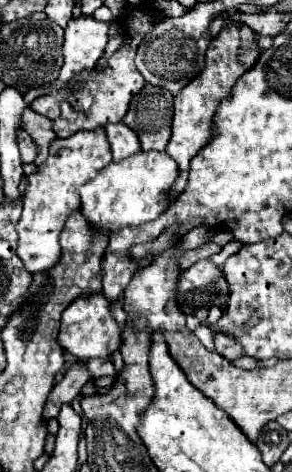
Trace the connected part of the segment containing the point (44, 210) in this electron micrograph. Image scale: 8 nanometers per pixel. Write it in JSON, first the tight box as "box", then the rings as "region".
{"box":[16,129,112,273],"region":[[[104,129],[80,131],[66,139],[54,139],[50,145],[48,159],[38,167],[36,173],[28,175],[28,189],[24,193],[22,217],[16,225],[18,231],[18,257],[24,261],[30,273],[44,273],[60,261],[60,243],[58,237],[64,229],[66,219],[80,207],[78,189],[96,177],[112,161],[110,145],[106,141]]]}

